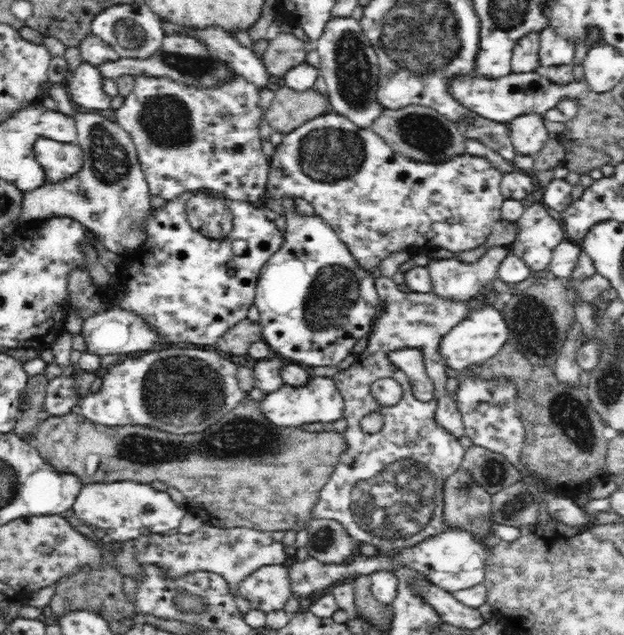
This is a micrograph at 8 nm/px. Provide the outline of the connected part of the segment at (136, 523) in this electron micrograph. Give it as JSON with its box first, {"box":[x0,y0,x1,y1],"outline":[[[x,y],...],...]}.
{"box":[73,480,186,543],"outline":[[[128,480],[114,483],[86,482],[76,497],[73,509],[85,525],[103,530],[107,539],[116,543],[125,543],[143,535],[166,535],[180,527],[180,520],[186,512],[186,509],[170,499],[168,493],[154,490],[148,483]]]}

